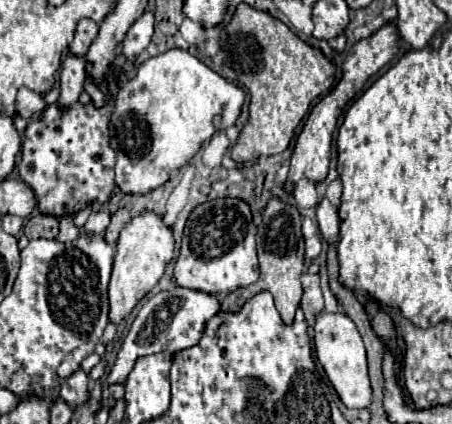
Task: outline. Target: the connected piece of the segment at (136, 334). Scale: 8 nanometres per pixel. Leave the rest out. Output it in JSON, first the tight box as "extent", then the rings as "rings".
{"extent":[103,287,219,407],"rings":[[[175,287],[173,291],[161,291],[157,295],[153,295],[141,309],[139,315],[135,317],[123,345],[121,351],[117,355],[117,361],[111,369],[111,373],[105,379],[105,387],[103,387],[103,399],[107,399],[107,405],[113,407],[115,401],[109,399],[109,391],[107,387],[111,383],[121,383],[127,379],[127,375],[131,373],[137,357],[143,355],[151,355],[151,353],[159,353],[159,351],[183,351],[187,347],[193,347],[199,343],[203,331],[205,331],[205,323],[219,313],[219,301],[215,295],[205,293],[205,291],[195,291],[195,289],[185,289],[185,287]]]}

